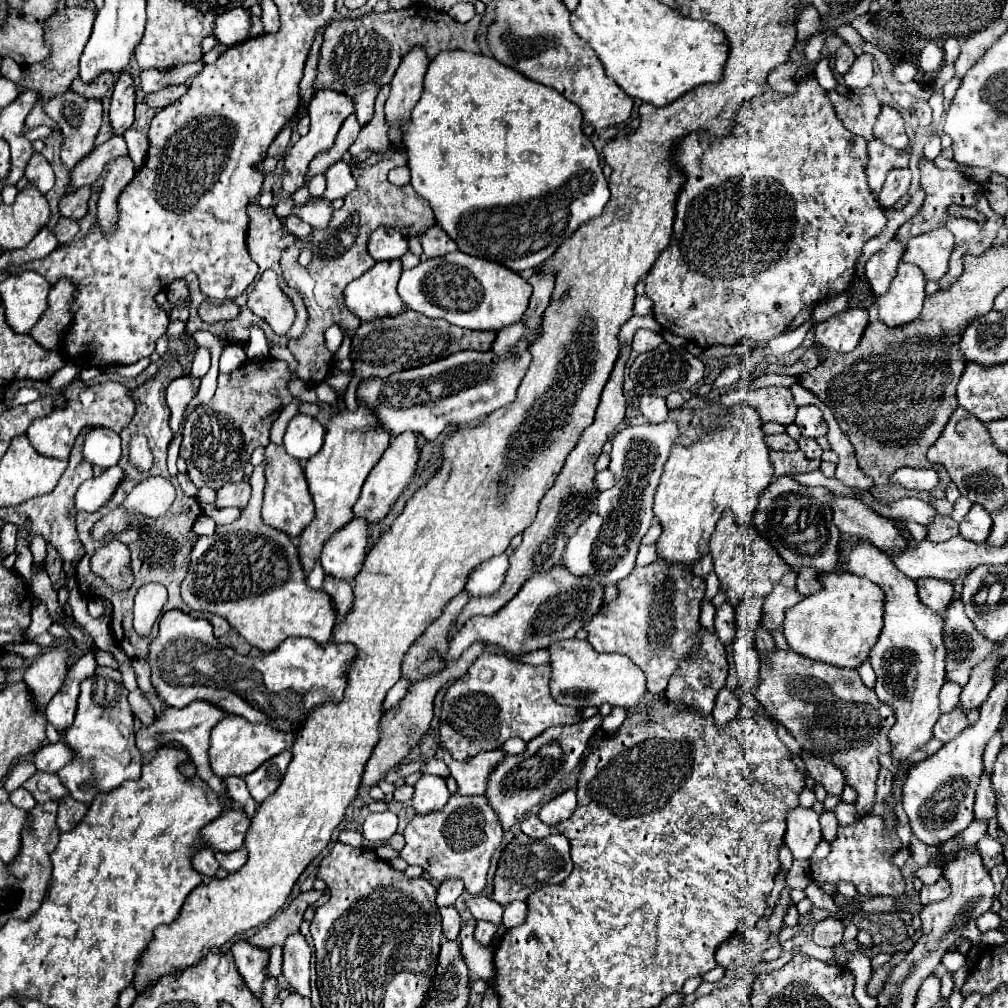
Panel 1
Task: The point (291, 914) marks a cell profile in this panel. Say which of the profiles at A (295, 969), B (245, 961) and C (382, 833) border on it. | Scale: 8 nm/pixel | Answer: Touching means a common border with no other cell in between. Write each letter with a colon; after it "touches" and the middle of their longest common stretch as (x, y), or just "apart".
A: touches (289, 936)
B: touches (257, 946)
C: apart

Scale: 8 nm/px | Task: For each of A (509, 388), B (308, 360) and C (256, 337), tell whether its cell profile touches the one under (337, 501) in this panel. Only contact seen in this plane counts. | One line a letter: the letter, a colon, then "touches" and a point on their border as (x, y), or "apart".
A: touches (376, 416)
B: apart
C: apart

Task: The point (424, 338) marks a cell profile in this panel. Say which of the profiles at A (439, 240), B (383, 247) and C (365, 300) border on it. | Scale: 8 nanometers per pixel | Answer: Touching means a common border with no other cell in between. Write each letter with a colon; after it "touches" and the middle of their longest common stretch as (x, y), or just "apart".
A: apart
B: apart
C: touches (384, 317)

